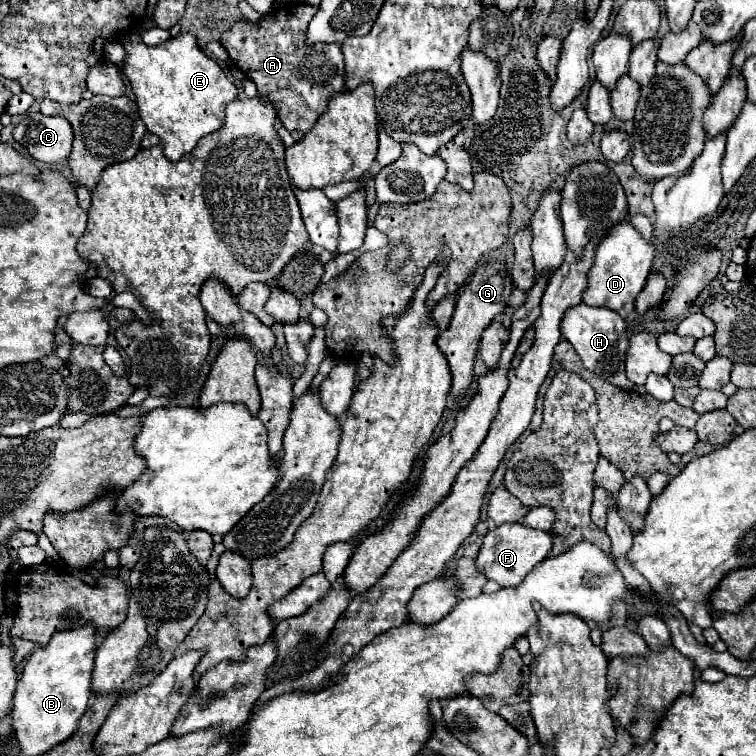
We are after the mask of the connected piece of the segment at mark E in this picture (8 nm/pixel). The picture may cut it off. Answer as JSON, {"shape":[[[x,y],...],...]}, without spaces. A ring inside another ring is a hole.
{"shape":[[[180,33],[156,47],[142,43],[140,37],[128,37],[124,49],[126,59],[120,67],[136,95],[138,115],[148,131],[160,137],[164,155],[170,161],[178,161],[196,147],[198,139],[222,127],[224,105],[236,99],[238,89],[220,65],[198,47],[196,37]]]}

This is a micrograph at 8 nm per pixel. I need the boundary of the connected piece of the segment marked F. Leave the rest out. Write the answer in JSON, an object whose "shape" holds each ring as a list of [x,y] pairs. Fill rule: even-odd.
{"shape":[[[504,523],[498,525],[494,531],[488,531],[484,535],[482,549],[476,557],[476,569],[486,575],[486,579],[496,581],[500,587],[512,587],[518,585],[536,563],[548,557],[548,551],[552,549],[552,539],[546,531],[524,527],[522,523]]]}

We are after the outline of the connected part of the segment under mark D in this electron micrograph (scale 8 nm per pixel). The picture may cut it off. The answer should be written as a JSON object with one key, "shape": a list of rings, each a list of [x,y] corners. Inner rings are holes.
{"shape":[[[628,221],[618,223],[608,237],[604,237],[596,247],[594,265],[588,271],[588,287],[582,293],[582,301],[592,307],[608,307],[620,317],[628,317],[634,311],[634,299],[646,285],[646,277],[652,269],[654,249],[646,243],[638,231],[632,229]]]}

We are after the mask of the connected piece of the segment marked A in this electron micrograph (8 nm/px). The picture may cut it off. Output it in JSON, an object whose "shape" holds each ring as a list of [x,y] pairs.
{"shape":[[[290,1],[290,3],[286,3],[278,9],[272,9],[268,15],[264,15],[260,19],[258,25],[234,23],[220,37],[220,43],[228,51],[230,59],[238,65],[240,71],[246,73],[248,79],[252,79],[256,83],[258,95],[260,97],[270,97],[276,103],[280,121],[290,131],[294,141],[300,141],[308,133],[308,129],[314,127],[316,119],[324,113],[324,109],[328,105],[328,99],[336,91],[344,89],[346,69],[344,69],[344,55],[342,55],[340,45],[336,45],[336,43],[318,43],[316,47],[308,47],[308,43],[304,43],[308,23],[310,23],[310,19],[316,11],[318,11],[316,5],[308,5],[304,1]]]}

